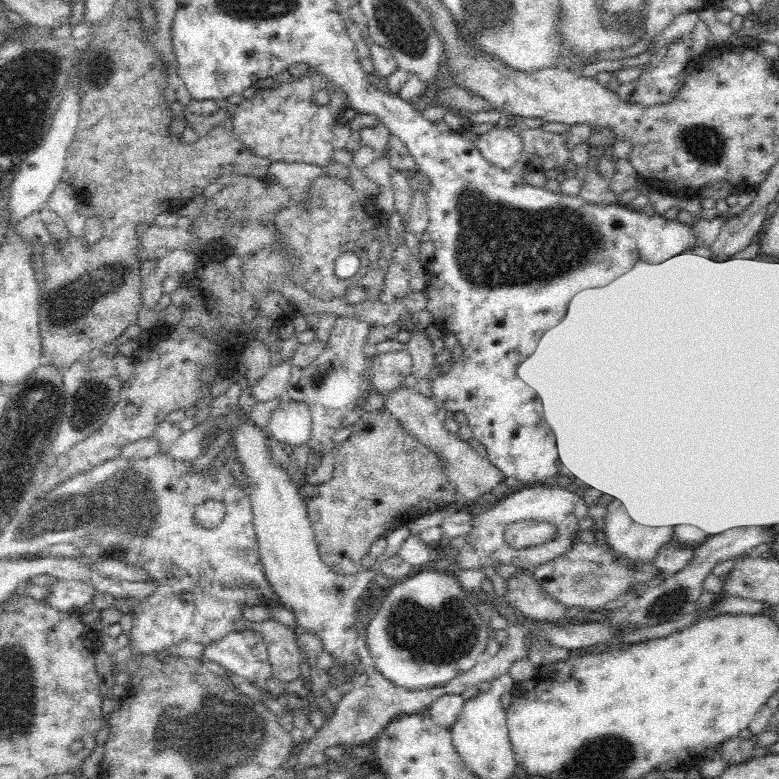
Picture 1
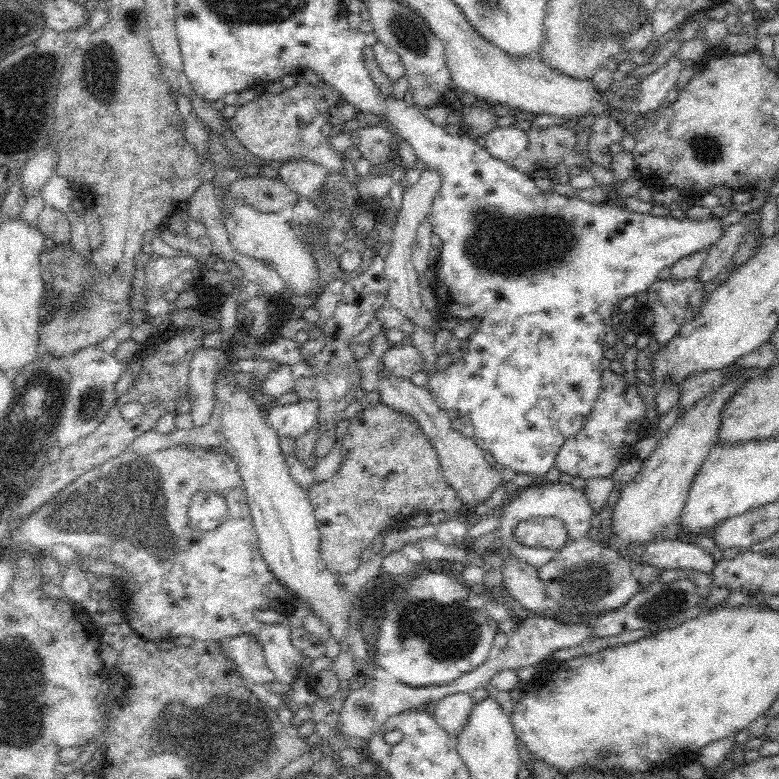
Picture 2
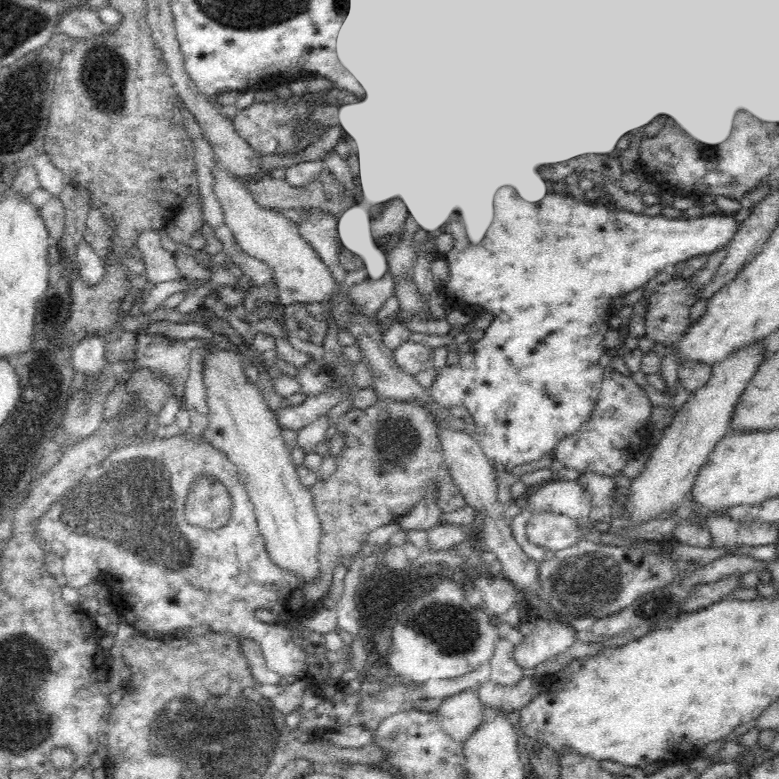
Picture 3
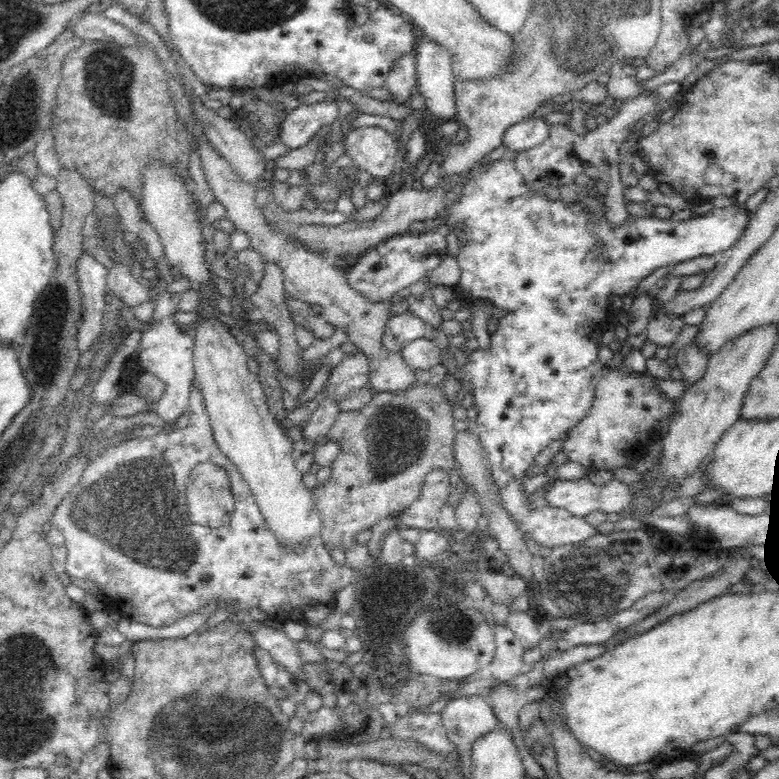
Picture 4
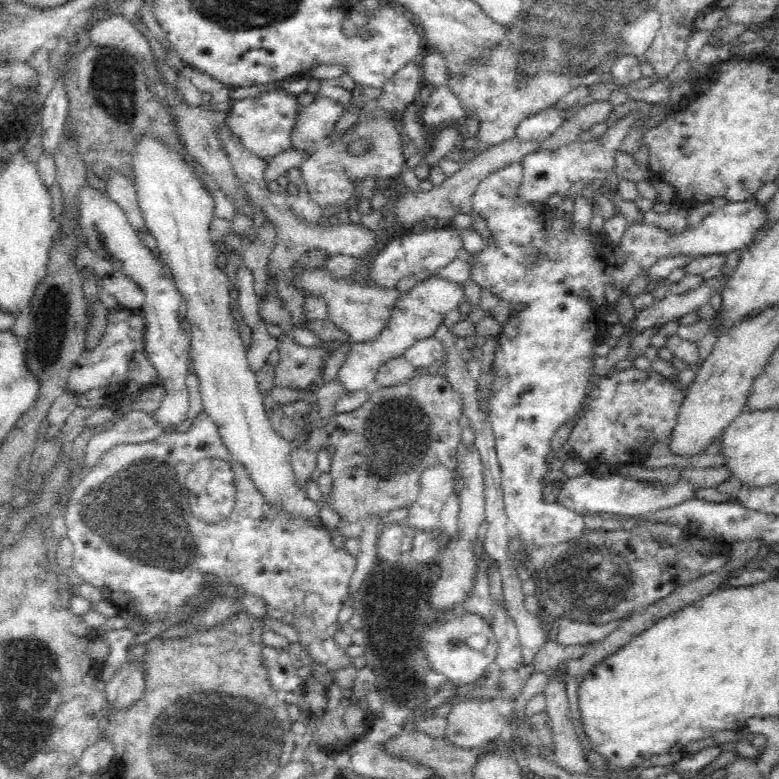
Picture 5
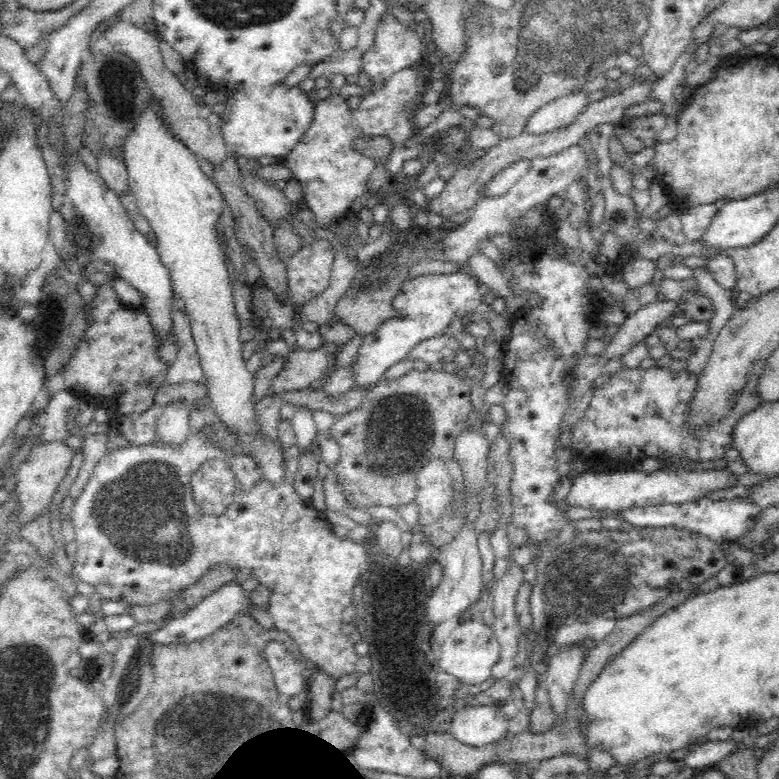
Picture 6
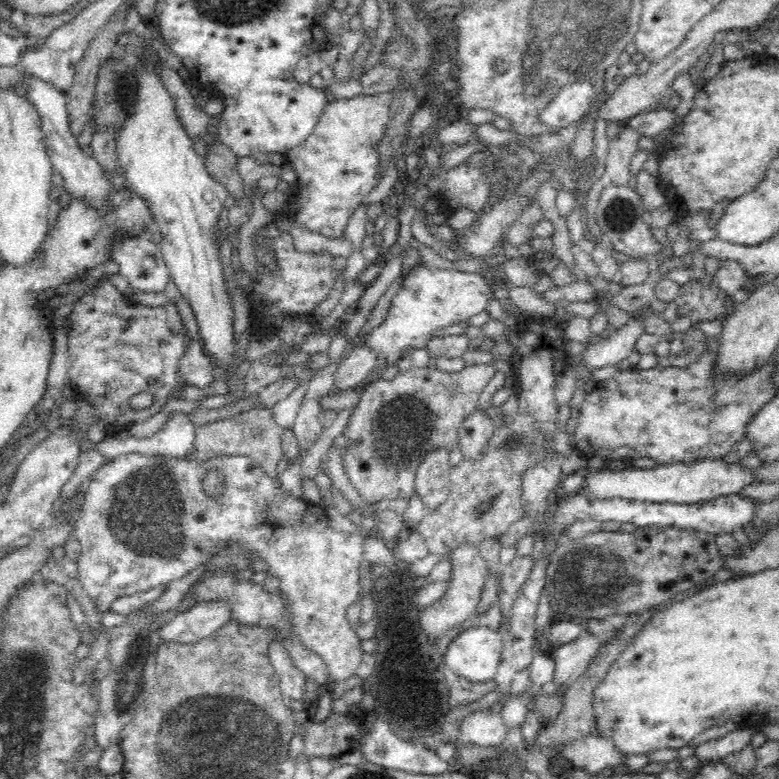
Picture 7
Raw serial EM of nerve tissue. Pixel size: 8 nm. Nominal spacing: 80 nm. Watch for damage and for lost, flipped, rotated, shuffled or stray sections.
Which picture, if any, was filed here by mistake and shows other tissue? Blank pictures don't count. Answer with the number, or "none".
none

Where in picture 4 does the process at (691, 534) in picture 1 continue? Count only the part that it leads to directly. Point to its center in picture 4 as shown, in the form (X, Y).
(753, 460)

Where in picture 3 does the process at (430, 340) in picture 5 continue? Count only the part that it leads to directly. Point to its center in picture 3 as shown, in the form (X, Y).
(413, 357)

